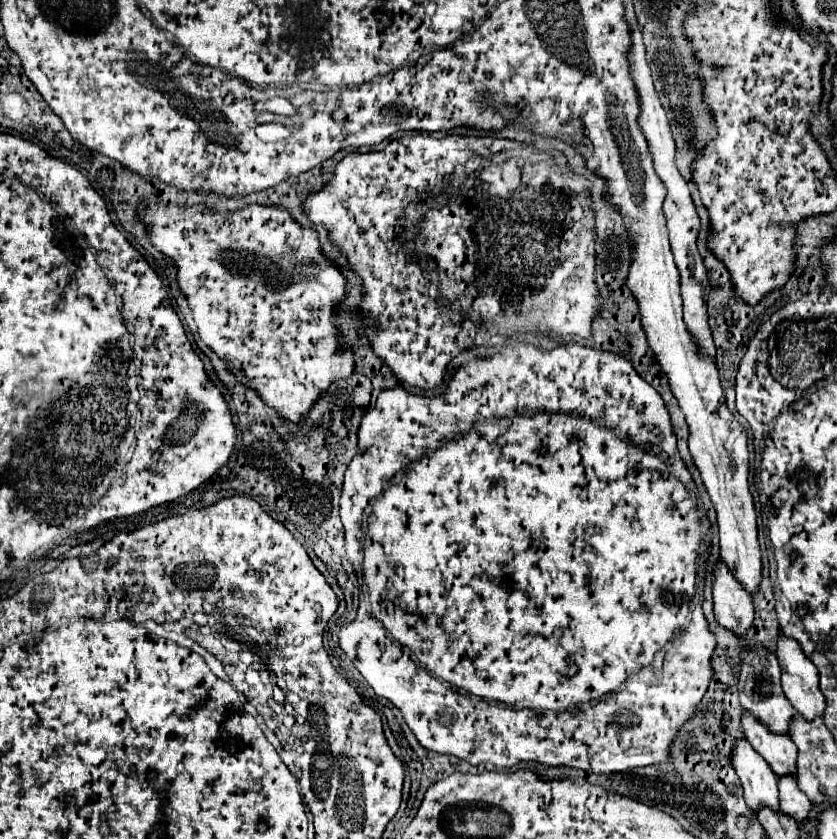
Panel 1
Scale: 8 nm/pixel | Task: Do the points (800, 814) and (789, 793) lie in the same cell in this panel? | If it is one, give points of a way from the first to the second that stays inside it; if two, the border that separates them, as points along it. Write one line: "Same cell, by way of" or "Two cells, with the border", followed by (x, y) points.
Same cell, by way of (798, 802)

